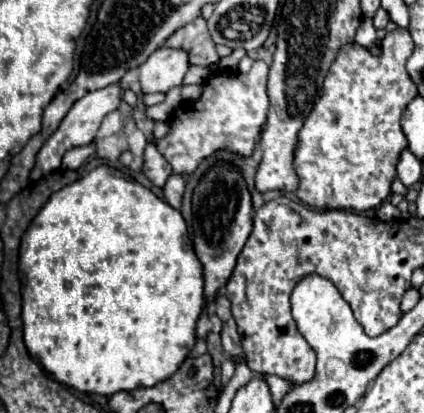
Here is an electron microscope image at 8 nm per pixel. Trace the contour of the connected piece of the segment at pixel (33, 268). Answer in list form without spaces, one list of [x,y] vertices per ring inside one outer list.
[[[100,165],[92,169],[82,179],[62,187],[56,191],[48,203],[40,209],[40,213],[32,219],[20,243],[20,259],[18,259],[18,277],[20,277],[20,293],[22,293],[22,327],[24,327],[24,343],[32,359],[42,365],[46,373],[50,373],[56,381],[80,391],[80,393],[100,393],[114,395],[118,391],[132,391],[138,387],[152,387],[164,379],[168,379],[186,359],[188,351],[196,341],[196,321],[204,307],[204,279],[202,265],[192,249],[186,223],[180,211],[172,209],[166,201],[158,199],[150,189],[136,183],[132,177],[122,175],[122,171]]]

